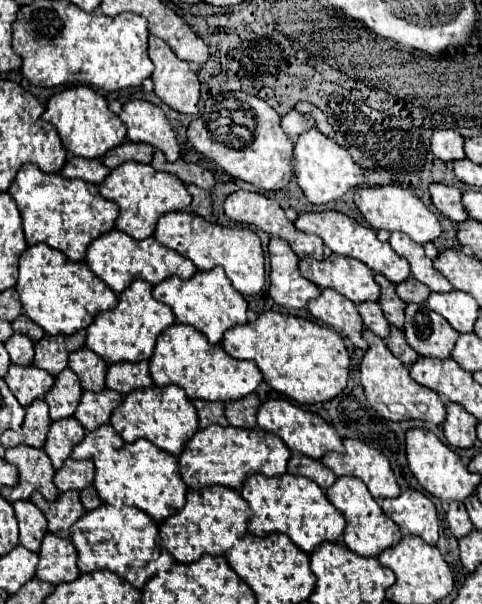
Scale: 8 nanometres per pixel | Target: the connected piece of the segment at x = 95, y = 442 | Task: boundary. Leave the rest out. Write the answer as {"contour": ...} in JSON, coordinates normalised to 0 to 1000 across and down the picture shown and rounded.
{"contour":[[[216,702],[212,709],[183,715],[178,725],[162,738],[154,738],[145,755],[154,762],[174,762],[174,758],[191,758],[203,745],[212,745],[220,738],[253,742],[253,735],[257,735],[257,728],[237,715],[237,709],[228,702]]]}

